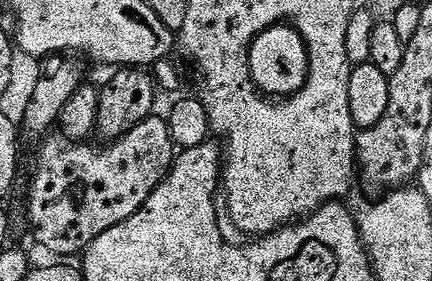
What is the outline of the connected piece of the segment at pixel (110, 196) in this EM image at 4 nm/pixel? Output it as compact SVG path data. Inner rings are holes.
M159 115L147 117L125 136L104 144L107 145L104 149L94 149L91 143L67 143L64 149L59 149L60 138L50 137L42 142L44 145L35 157L35 174L27 193L27 217L31 220L31 233L36 243L51 253L60 253L63 259L71 259L67 257L74 253L82 254L93 239L105 235L109 227L117 227L117 223L125 223L125 219L132 217L167 177L177 156L175 140L171 138L166 120Z

